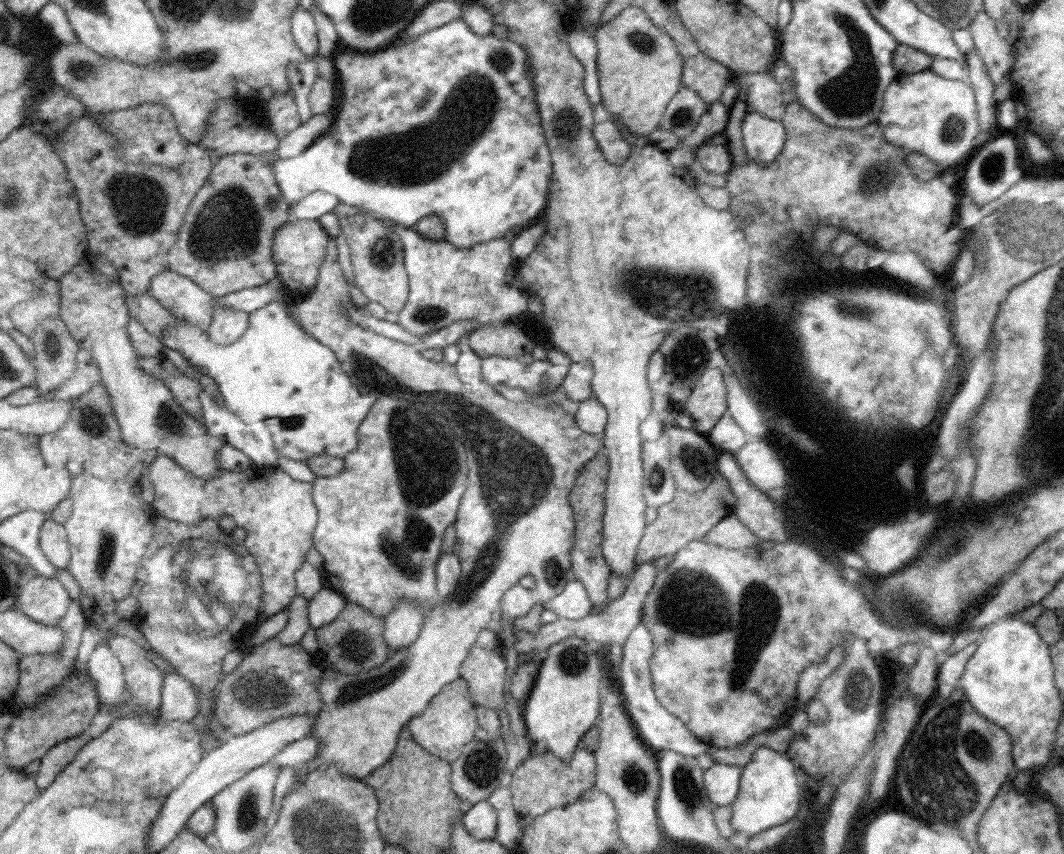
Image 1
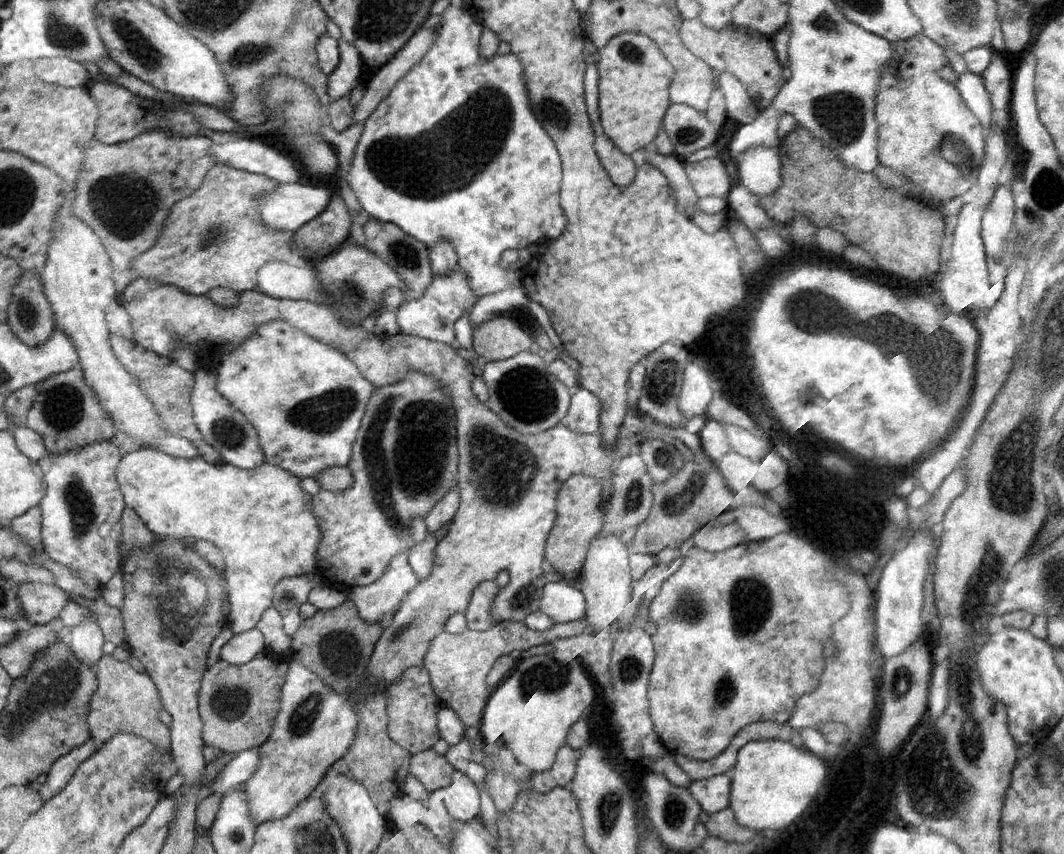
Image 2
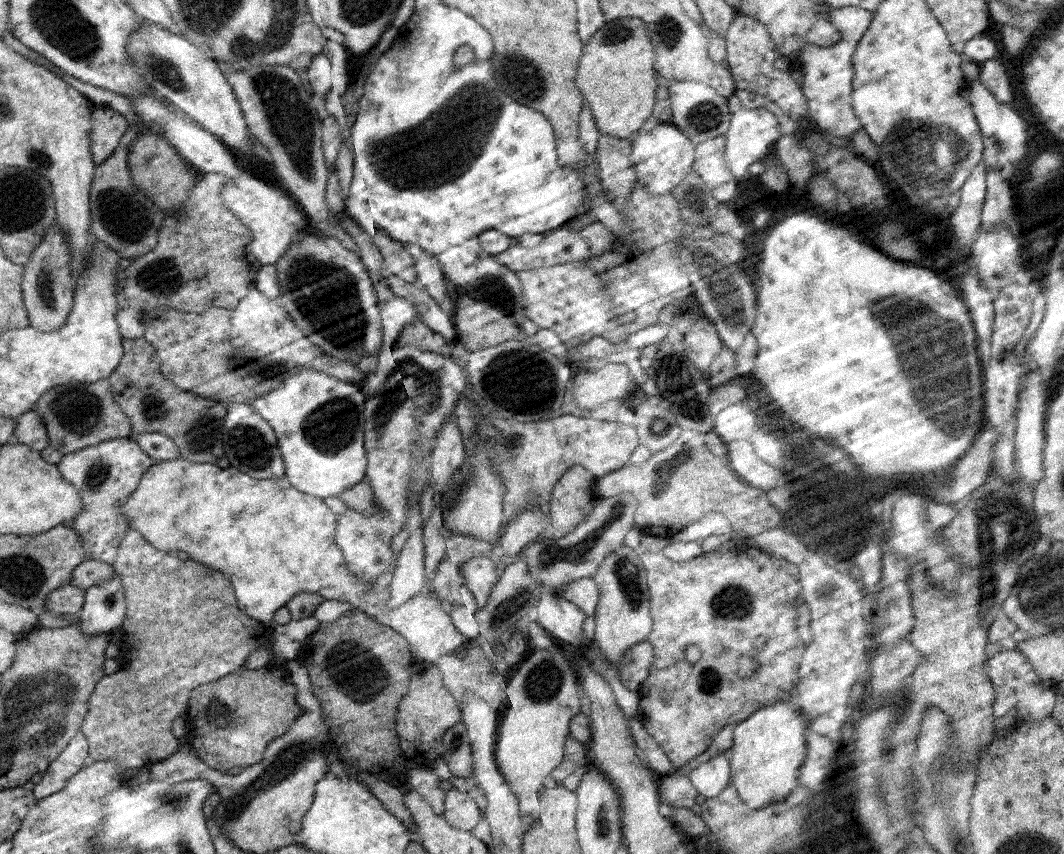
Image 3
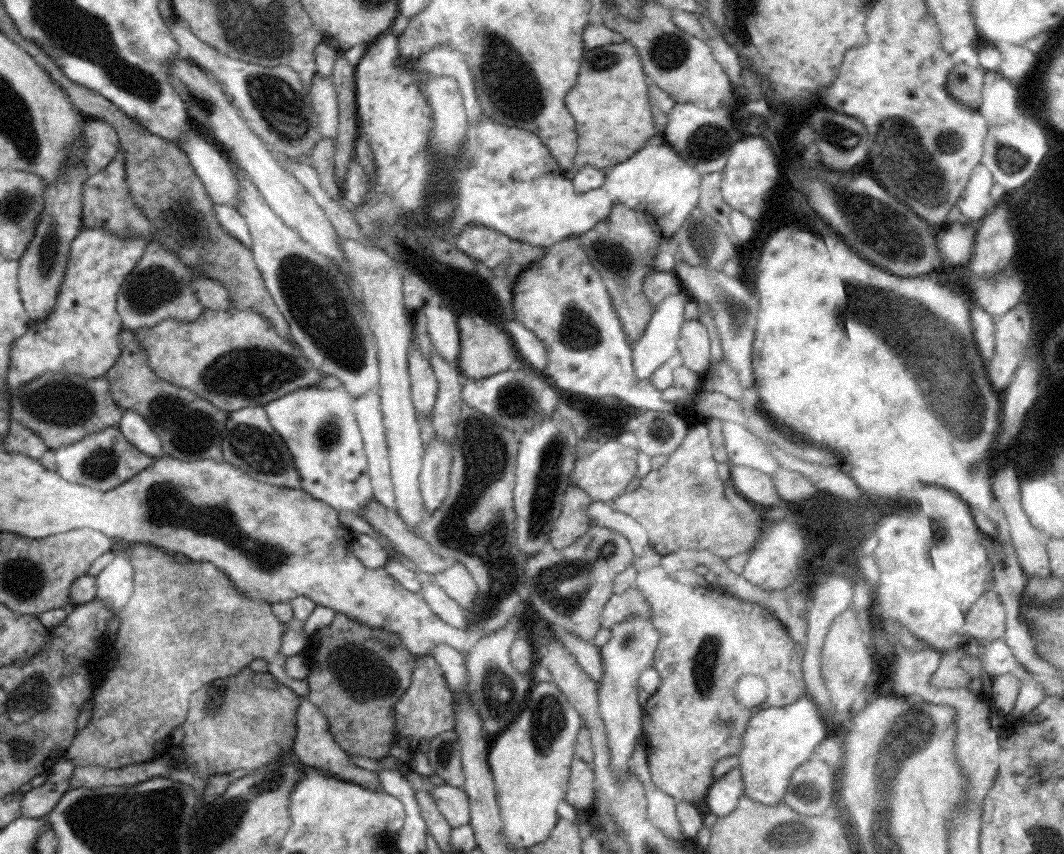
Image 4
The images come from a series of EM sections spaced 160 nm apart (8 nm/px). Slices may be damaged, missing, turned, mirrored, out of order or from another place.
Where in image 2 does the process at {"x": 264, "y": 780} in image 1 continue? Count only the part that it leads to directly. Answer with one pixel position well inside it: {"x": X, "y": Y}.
{"x": 233, "y": 833}

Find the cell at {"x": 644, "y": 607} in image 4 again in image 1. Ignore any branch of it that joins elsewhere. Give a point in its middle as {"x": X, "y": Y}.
{"x": 574, "y": 604}

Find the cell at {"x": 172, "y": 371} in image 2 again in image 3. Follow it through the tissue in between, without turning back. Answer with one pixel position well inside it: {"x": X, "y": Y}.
{"x": 154, "y": 404}

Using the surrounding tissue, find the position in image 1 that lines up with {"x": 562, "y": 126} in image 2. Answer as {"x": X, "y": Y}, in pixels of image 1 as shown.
{"x": 555, "y": 117}

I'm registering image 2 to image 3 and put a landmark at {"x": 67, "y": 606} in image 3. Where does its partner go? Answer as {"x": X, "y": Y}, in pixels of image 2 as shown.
{"x": 57, "y": 598}

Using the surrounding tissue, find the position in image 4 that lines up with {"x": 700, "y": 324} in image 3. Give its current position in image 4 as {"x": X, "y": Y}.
{"x": 706, "y": 345}

